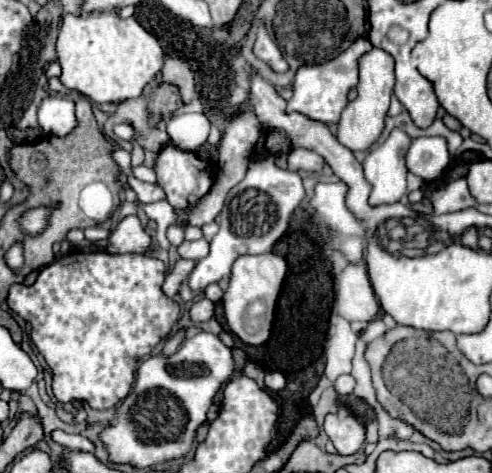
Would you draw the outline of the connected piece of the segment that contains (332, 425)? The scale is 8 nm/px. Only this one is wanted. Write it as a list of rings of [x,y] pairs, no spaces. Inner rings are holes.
[[[348,410],[328,414],[324,420],[324,432],[336,446],[338,454],[356,454],[364,446],[364,424]]]

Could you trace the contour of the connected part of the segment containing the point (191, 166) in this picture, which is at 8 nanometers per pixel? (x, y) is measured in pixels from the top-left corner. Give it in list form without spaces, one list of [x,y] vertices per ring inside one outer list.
[[[160,152],[154,164],[158,184],[164,188],[168,202],[182,210],[190,210],[210,190],[214,178],[202,178],[202,170],[212,172],[210,164],[198,160],[196,154]]]

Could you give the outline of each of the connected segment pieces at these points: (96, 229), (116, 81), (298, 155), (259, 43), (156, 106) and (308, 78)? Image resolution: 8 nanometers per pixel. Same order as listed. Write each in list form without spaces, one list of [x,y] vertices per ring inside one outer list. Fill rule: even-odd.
[[[92,226],[92,228],[86,228],[86,230],[84,230],[84,236],[86,236],[86,240],[90,240],[90,242],[102,242],[102,240],[106,240],[106,238],[110,236],[110,230],[100,228],[100,226]]]
[[[114,10],[88,16],[66,14],[62,18],[56,50],[62,66],[62,84],[88,96],[96,104],[118,104],[138,98],[164,66],[164,52],[158,40],[146,32],[136,18],[120,18],[120,14]]]
[[[292,148],[288,152],[288,170],[306,170],[306,172],[320,172],[324,166],[322,156],[306,148]]]
[[[264,28],[258,30],[258,38],[254,42],[254,54],[260,60],[268,62],[272,66],[272,70],[276,70],[276,72],[288,70],[288,62],[284,60],[274,36],[268,34]]]
[[[158,84],[154,88],[154,94],[150,96],[150,112],[160,114],[168,118],[176,108],[180,108],[182,102],[178,98],[178,88],[170,84]]]
[[[358,38],[346,52],[338,54],[334,60],[328,60],[326,64],[298,68],[292,84],[294,94],[288,100],[286,112],[300,112],[306,118],[322,124],[336,124],[340,120],[340,112],[346,108],[348,92],[358,84],[358,56],[362,56],[362,52],[370,52],[370,48],[372,44],[368,38]]]

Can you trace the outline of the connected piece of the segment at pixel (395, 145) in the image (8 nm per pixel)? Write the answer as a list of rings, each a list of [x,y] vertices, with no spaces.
[[[392,130],[390,136],[370,150],[362,162],[364,178],[372,186],[370,206],[394,204],[406,194],[406,148],[410,138],[402,130]]]

